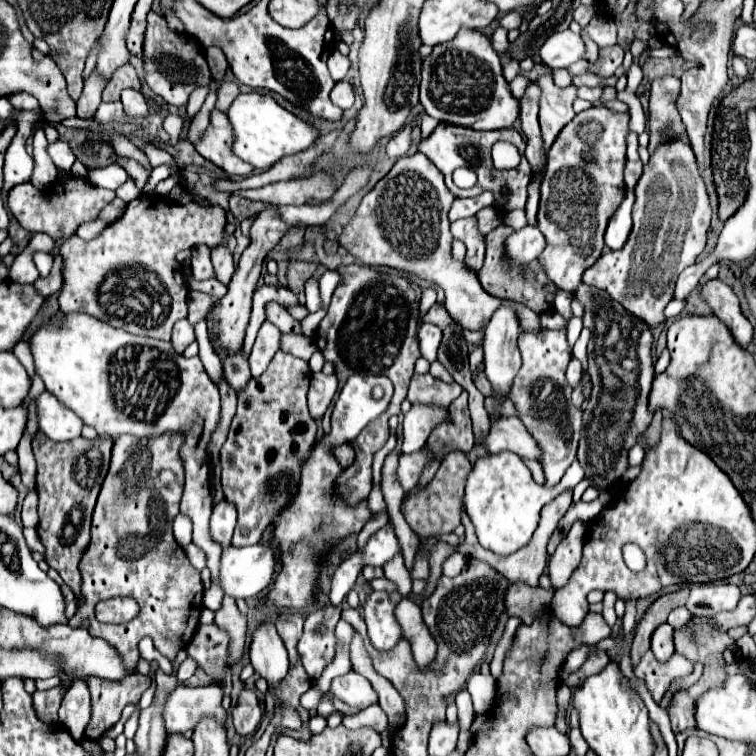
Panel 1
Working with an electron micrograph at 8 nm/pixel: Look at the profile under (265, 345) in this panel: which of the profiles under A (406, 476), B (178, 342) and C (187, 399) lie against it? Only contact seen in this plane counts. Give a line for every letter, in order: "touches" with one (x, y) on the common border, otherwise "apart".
A: apart
B: apart
C: apart

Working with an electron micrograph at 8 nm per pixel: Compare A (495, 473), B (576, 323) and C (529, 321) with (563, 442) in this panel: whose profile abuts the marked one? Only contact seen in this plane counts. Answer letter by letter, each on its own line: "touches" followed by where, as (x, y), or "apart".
A: touches (561, 477)
B: touches (567, 339)
C: touches (533, 332)

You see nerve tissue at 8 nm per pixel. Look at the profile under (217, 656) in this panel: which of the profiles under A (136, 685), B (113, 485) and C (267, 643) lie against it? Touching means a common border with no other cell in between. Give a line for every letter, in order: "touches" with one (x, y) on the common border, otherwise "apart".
A: apart
B: touches (193, 635)
C: apart

